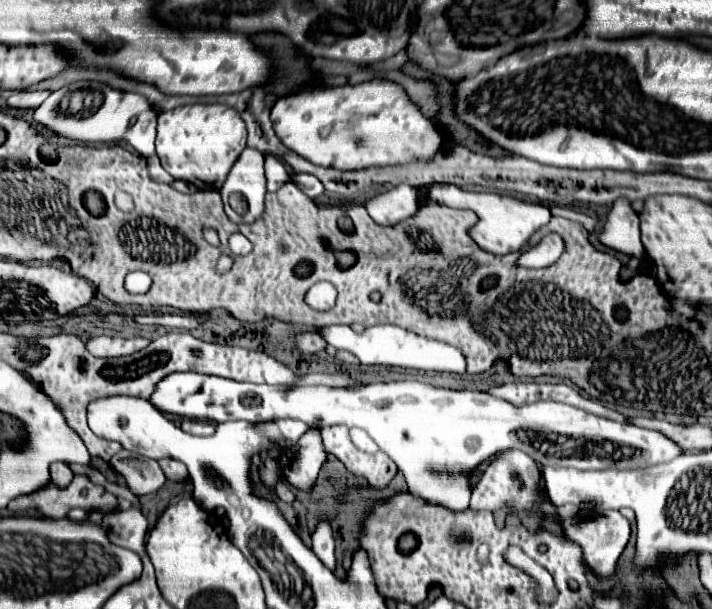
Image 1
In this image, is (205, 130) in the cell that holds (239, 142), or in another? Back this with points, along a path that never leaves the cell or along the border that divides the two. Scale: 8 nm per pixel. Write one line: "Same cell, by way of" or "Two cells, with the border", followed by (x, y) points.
Same cell, by way of (220, 137)

